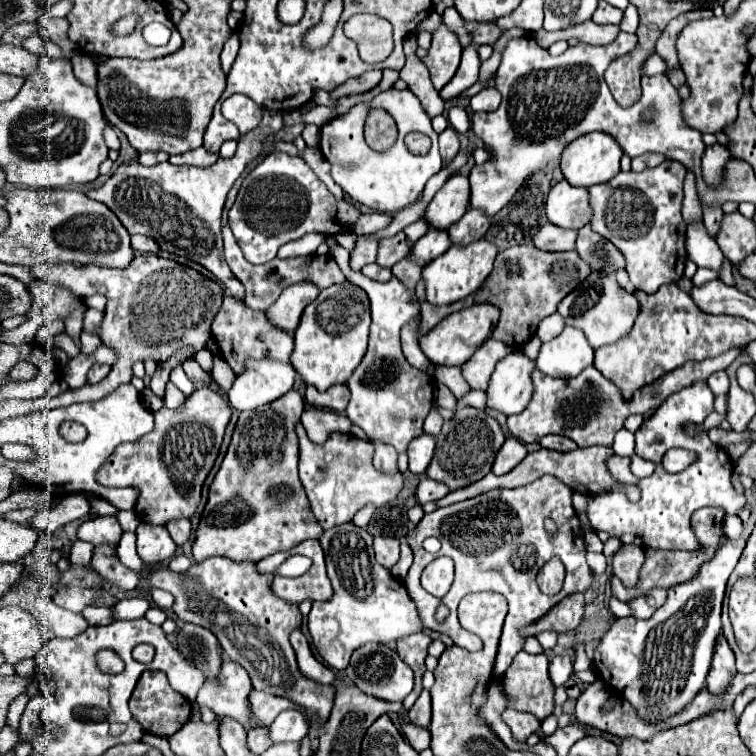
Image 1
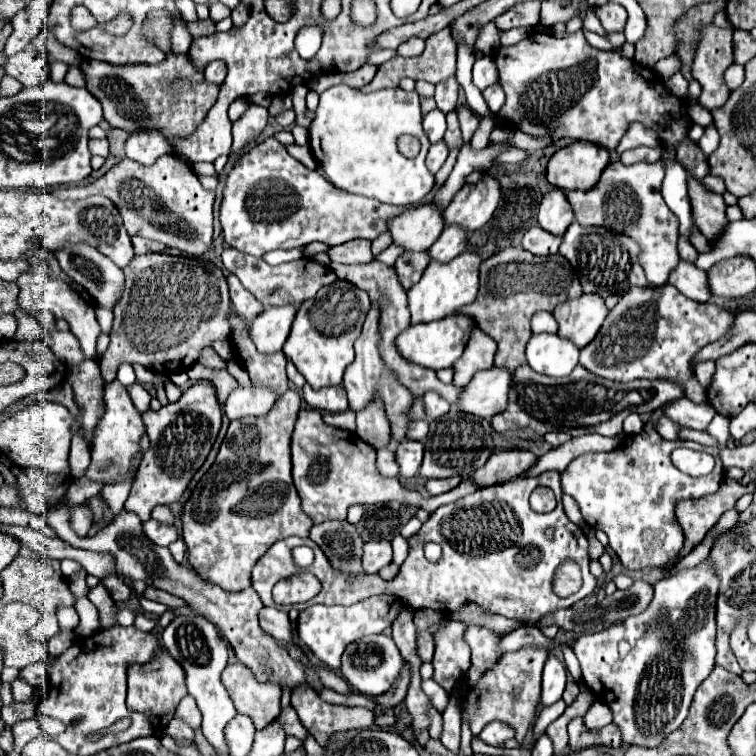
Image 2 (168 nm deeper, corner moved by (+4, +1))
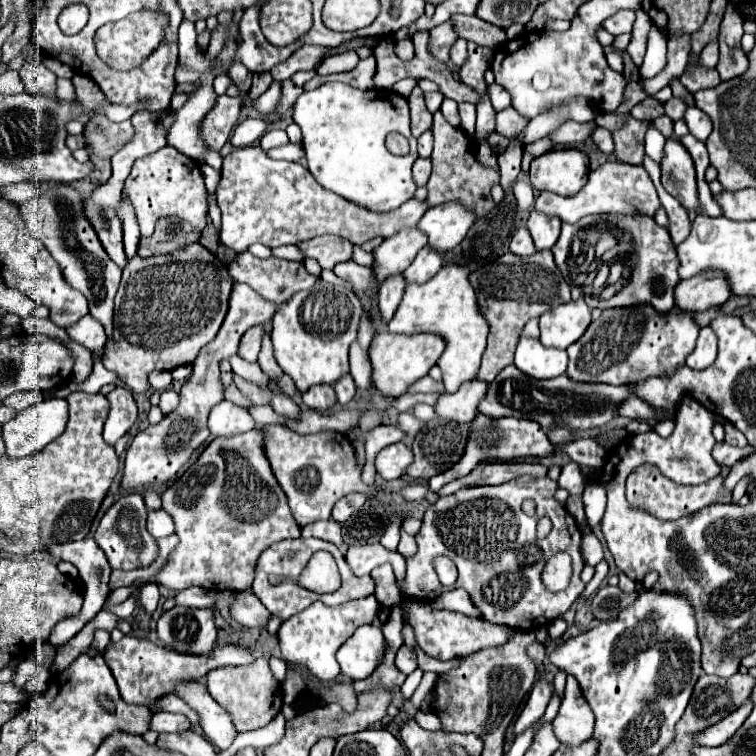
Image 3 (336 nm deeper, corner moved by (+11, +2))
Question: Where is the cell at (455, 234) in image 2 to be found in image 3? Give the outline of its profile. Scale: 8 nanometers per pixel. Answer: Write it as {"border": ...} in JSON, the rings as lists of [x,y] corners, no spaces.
{"border":[[[423,247],[415,261],[403,271],[403,279],[405,283],[427,283],[437,271],[441,269],[441,253],[431,251],[429,247]]]}

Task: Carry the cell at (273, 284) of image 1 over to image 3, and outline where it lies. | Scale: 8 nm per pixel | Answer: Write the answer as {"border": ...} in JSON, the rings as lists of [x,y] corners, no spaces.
{"border":[[[249,251],[235,255],[235,259],[229,263],[229,275],[239,283],[247,283],[257,293],[261,293],[261,297],[273,301],[275,305],[283,305],[293,293],[297,293],[301,289],[311,289],[313,283],[317,281],[313,275],[307,273],[307,269],[303,267],[301,261],[285,261],[285,259],[277,259],[277,257],[259,259],[255,255],[251,255]]]}

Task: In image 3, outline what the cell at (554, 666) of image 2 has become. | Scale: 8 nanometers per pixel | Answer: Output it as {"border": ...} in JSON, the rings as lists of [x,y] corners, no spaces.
{"border":[[[539,679],[533,685],[533,689],[529,693],[529,699],[527,699],[527,703],[523,707],[523,711],[519,713],[519,717],[517,717],[515,725],[513,725],[513,735],[515,737],[521,735],[523,731],[527,731],[533,723],[537,723],[543,717],[549,699],[551,699],[551,685],[545,679]]]}

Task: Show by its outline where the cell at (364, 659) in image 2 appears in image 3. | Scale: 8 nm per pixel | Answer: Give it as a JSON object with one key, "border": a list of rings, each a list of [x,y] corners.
{"border":[[[361,625],[355,633],[339,647],[337,661],[341,665],[341,673],[349,679],[367,679],[375,665],[379,651],[385,645],[385,637],[375,625]]]}

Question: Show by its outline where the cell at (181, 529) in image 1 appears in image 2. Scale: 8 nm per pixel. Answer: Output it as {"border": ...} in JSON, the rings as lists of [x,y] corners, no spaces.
{"border":[[[156,506],[156,510],[152,510],[152,518],[166,524],[166,526],[172,526],[174,524],[174,514],[168,506]]]}

